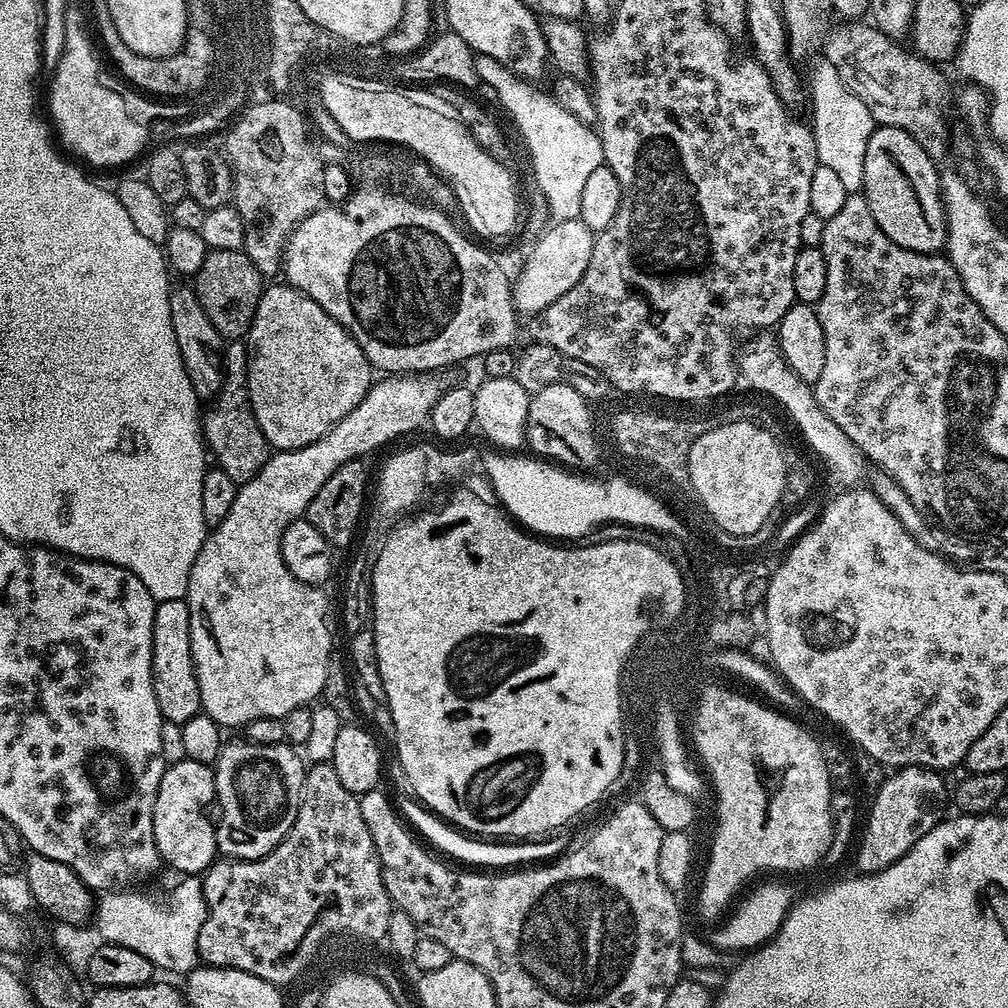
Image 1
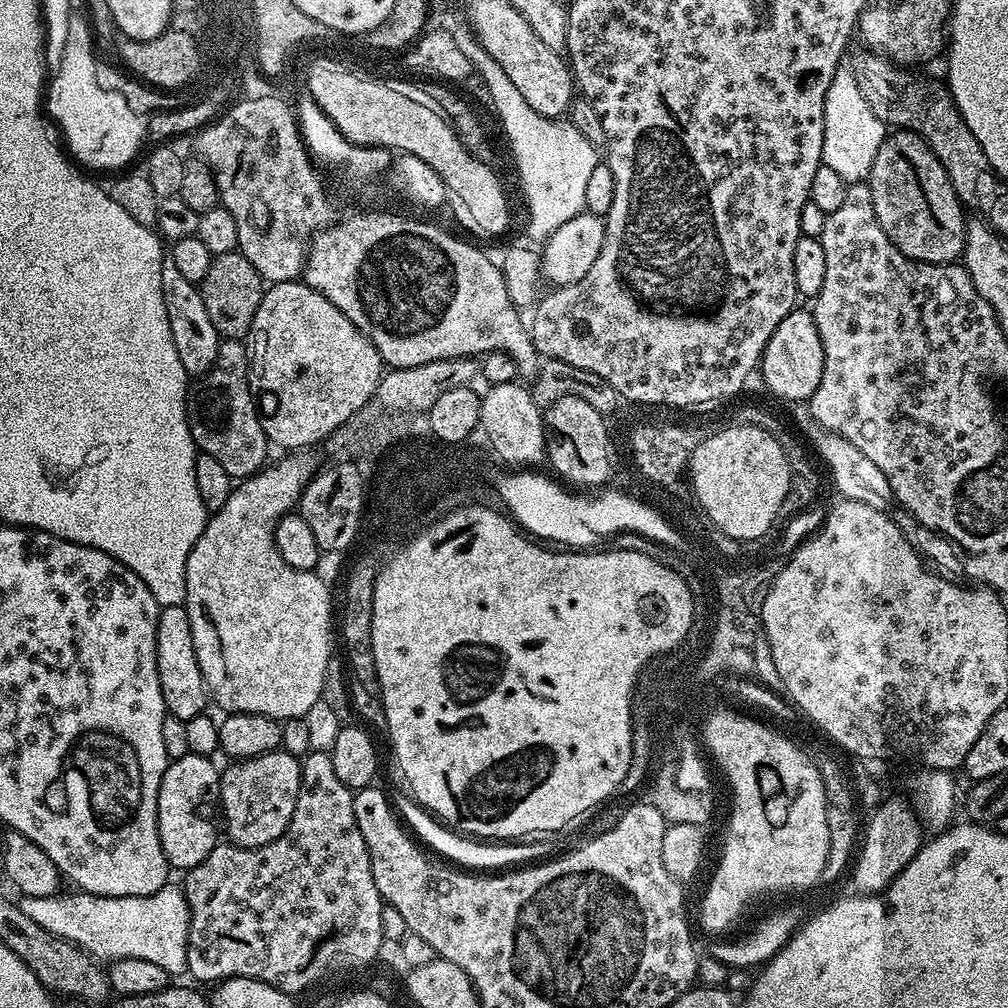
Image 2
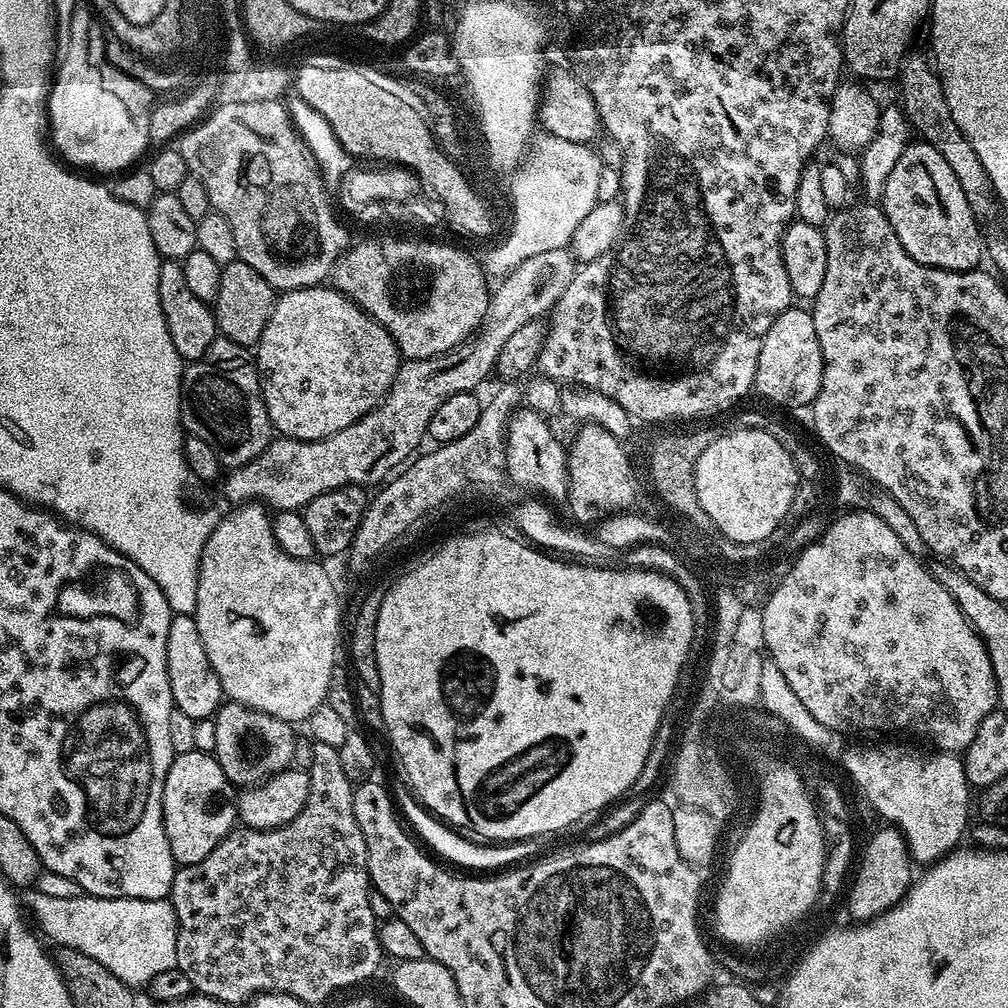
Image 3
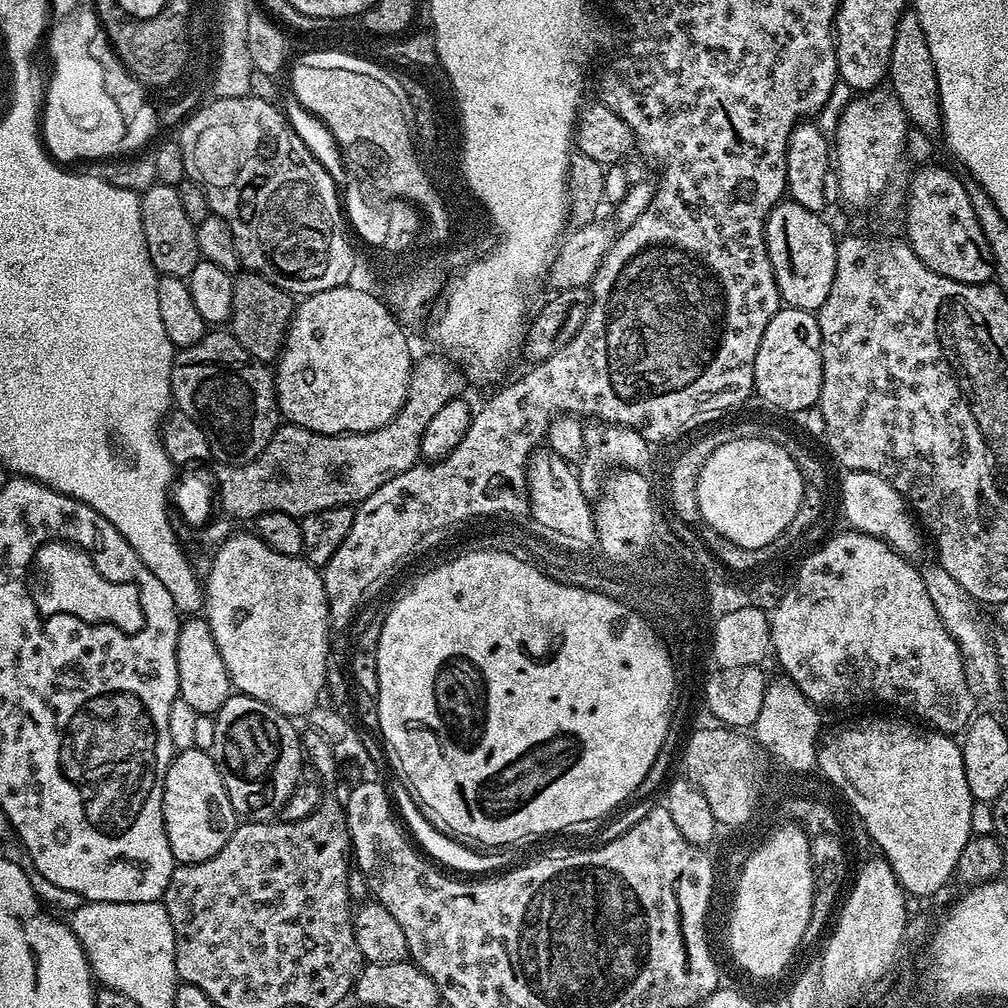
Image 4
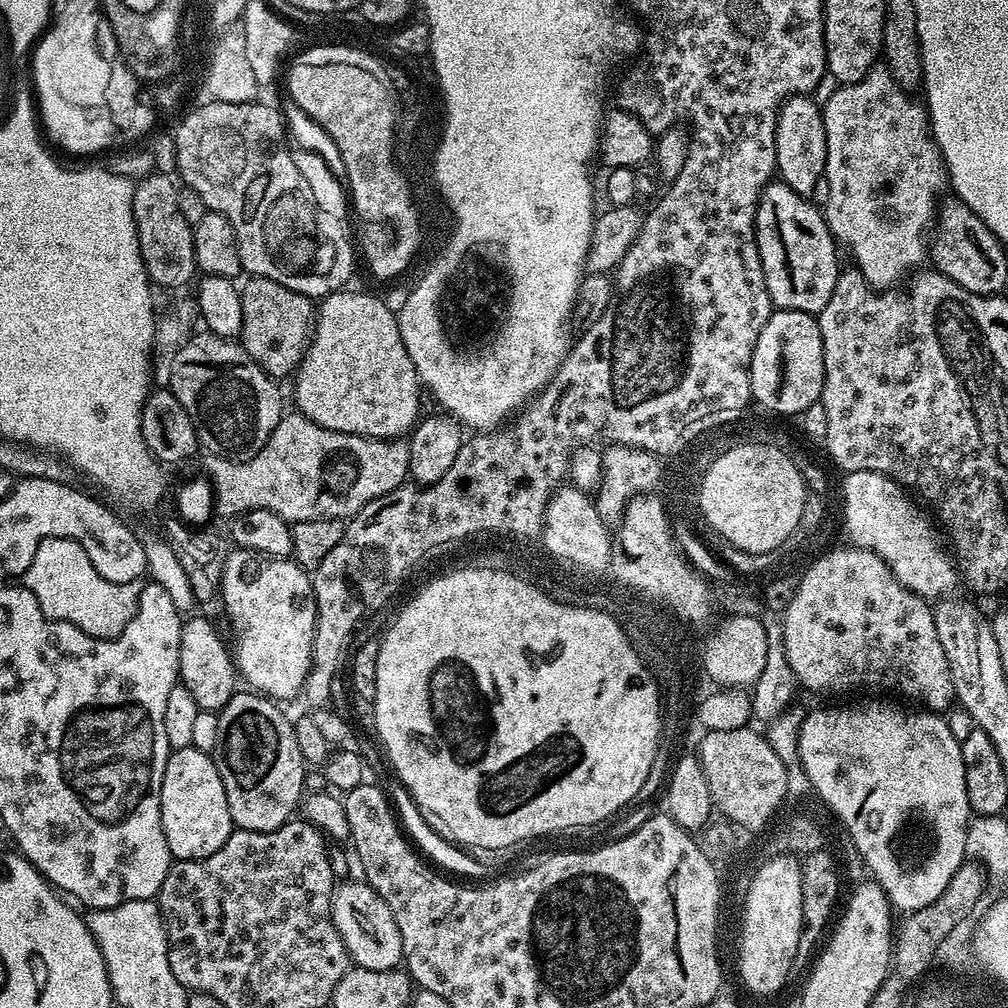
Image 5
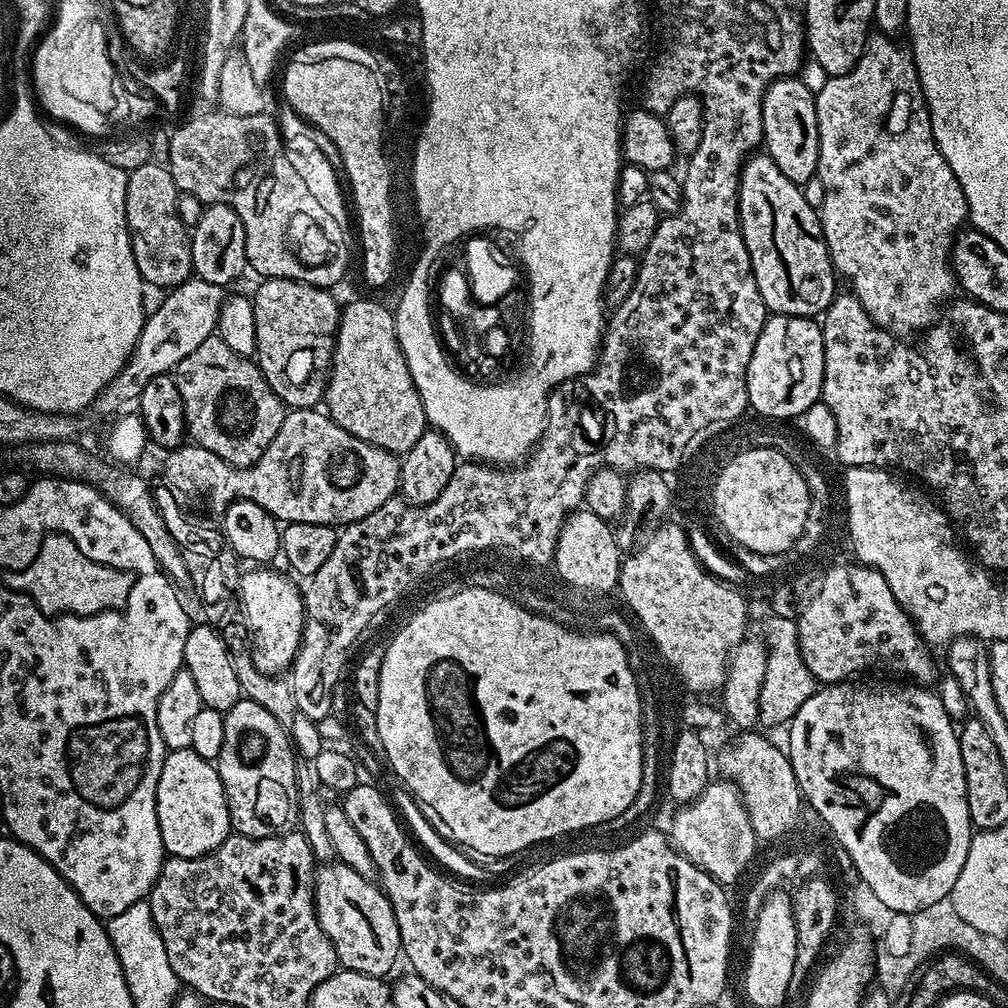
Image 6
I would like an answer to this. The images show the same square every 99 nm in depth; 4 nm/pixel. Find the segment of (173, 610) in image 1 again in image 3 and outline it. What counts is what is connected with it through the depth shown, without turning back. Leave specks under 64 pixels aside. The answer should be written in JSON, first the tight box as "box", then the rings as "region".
{"box":[166,615,226,721],"region":[[[173,615],[170,634],[166,634],[166,670],[174,707],[182,710],[182,714],[190,714],[195,721],[213,719],[226,697],[214,666],[210,666],[210,658],[206,658],[206,646],[202,646],[195,615]]]}

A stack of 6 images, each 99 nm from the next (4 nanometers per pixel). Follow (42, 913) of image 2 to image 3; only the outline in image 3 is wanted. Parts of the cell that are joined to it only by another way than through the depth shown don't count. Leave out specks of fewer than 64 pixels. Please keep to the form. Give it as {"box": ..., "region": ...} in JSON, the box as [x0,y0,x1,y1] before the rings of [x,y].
{"box":[20,889,177,986],"region":[[[25,889],[20,896],[21,905],[32,912],[31,919],[39,933],[54,941],[59,947],[78,950],[89,954],[112,974],[118,975],[130,986],[147,985],[163,970],[176,967],[177,962],[177,918],[169,899],[102,899],[98,896],[75,894],[76,896],[58,896],[48,892],[36,892],[37,889]]]}

